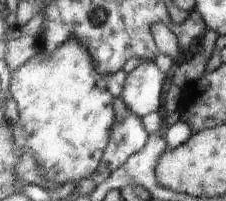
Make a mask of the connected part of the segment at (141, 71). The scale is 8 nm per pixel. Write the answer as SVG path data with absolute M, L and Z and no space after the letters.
M140 59L140 64L127 74L120 98L128 110L140 118L148 113L163 112L165 77L155 61Z

